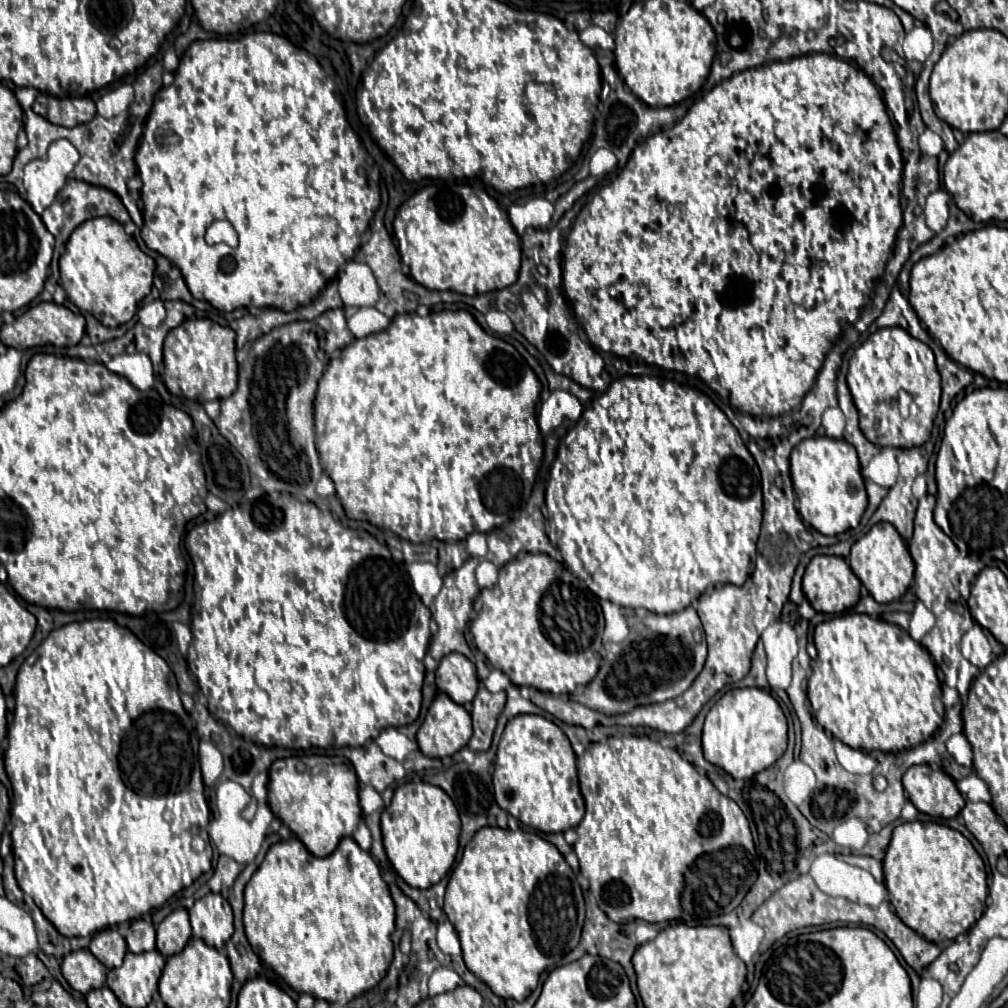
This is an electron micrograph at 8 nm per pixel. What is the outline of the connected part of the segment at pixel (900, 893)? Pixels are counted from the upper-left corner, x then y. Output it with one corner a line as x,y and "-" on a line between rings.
910,821
894,829
884,857
884,885
890,895
888,899
902,923
934,943
952,941
958,935
966,933
982,917
988,897
986,867
974,845
960,831
934,821

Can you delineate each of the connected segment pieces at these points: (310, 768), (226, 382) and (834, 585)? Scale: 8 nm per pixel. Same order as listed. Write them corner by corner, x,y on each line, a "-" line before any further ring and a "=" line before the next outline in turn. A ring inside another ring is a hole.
324,755
288,757
272,763
268,771
268,807
316,857
328,857
342,837
356,831
360,815
358,777
344,759
=
210,319
184,321
164,339
164,383
172,395
198,403
230,397
238,387
236,333
=
816,555
806,571
804,571
804,579
802,579
802,591
806,595
806,599
810,601
810,605
820,611
820,613
832,613
832,615
840,615
840,613
848,613
860,599
860,579
852,573
850,565
836,555

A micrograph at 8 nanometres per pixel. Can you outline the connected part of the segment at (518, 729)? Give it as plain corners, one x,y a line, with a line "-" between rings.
516,715
508,721
494,761
494,799
522,825
544,833
562,833
582,821
584,799
578,787
576,755
558,725
540,715

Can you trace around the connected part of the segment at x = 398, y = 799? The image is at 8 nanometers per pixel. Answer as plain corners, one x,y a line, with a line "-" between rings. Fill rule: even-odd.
404,783
382,811
382,839
394,871
414,889
436,885
452,867
458,851
460,817
452,799
430,783

